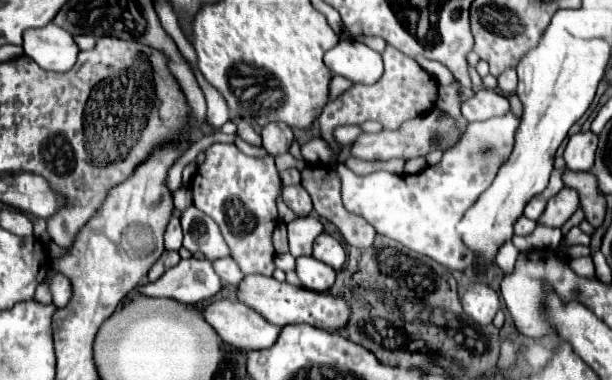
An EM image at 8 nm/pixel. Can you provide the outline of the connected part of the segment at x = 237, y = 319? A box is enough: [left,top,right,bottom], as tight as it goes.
[201,298,281,350]

